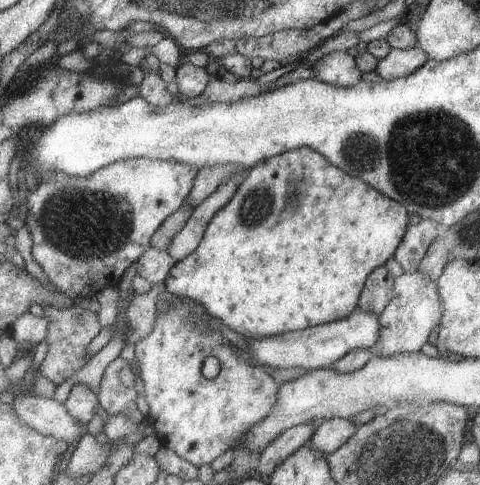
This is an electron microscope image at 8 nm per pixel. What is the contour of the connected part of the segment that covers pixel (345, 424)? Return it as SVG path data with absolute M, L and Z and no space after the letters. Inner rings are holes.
M336 417L325 420L314 431L308 444L328 456L331 452L340 448L340 445L346 444L348 439L356 434L357 428L352 419Z

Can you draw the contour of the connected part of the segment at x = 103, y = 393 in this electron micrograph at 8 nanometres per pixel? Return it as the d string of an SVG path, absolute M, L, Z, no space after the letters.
M115 358L104 371L98 394L99 404L109 416L122 414L134 423L144 418L136 405L135 372L127 360Z

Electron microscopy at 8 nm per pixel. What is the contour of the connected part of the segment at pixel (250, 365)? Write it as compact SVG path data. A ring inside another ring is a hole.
M182 299L184 306L182 306L179 310L174 308L172 309L170 306L166 306L165 303L163 306L160 306L158 309L157 319L155 322L155 327L153 331L146 335L146 338L139 340L134 348L135 348L135 360L139 362L140 370L141 370L141 379L144 382L145 386L145 398L147 403L150 406L150 415L149 420L151 421L151 426L156 429L156 435L161 440L161 444L170 448L170 450L174 450L182 460L186 460L186 462L190 462L190 464L194 464L194 466L199 467L203 464L211 464L213 460L216 460L218 456L226 452L228 449L233 448L233 444L238 440L241 439L241 436L250 428L253 427L254 424L259 423L264 417L267 417L274 406L274 403L277 399L278 389L280 383L276 383L276 380L272 378L270 375L270 371L263 370L263 366L256 364L254 361L249 359L242 360L237 358L232 352L232 348L228 346L230 343L226 339L222 337L222 334L219 332L214 332L209 328L209 326L202 321L202 318L198 318L196 316L192 316L190 314L190 310L188 310L188 306L190 309L194 308L194 311L201 311L205 312L206 314L210 315L202 305L195 303L194 301L186 301ZM208 356L216 356L220 361L220 372L218 376L214 379L206 379L202 375L202 365L204 364L204 360L208 358Z

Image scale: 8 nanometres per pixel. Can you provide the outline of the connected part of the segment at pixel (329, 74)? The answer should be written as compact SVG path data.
M334 51L319 58L311 66L314 78L334 86L351 87L362 81L355 57L347 51Z

